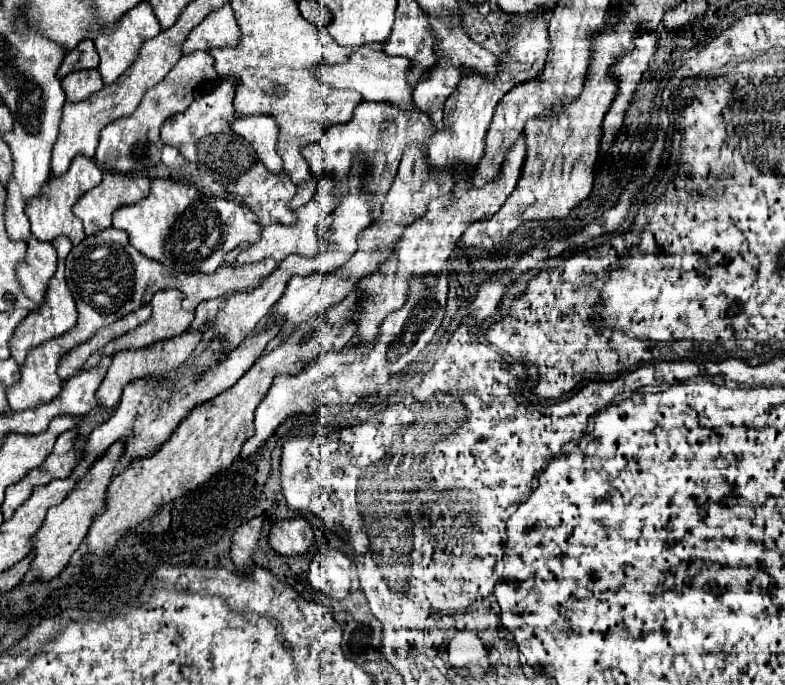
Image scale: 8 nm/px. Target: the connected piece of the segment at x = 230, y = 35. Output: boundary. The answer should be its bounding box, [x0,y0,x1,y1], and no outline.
[182,4,240,54]

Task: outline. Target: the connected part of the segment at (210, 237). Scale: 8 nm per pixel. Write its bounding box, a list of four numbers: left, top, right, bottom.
[112,180,260,274]

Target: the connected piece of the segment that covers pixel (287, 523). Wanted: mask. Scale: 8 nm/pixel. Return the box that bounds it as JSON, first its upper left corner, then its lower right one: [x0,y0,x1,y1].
[268,518,314,556]

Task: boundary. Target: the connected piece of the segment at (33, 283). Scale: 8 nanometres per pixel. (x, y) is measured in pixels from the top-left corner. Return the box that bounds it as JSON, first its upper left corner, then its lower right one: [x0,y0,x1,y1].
[18,238,56,302]

